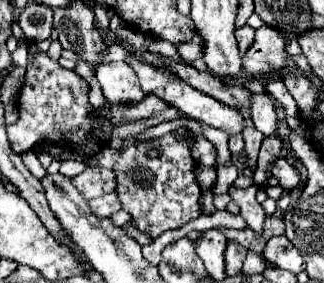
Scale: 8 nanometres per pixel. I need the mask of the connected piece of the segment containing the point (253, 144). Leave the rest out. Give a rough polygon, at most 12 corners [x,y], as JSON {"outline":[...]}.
{"outline":[[239,109],[247,117],[245,155],[247,165],[257,167],[257,153],[263,135],[251,125],[249,109]]}

